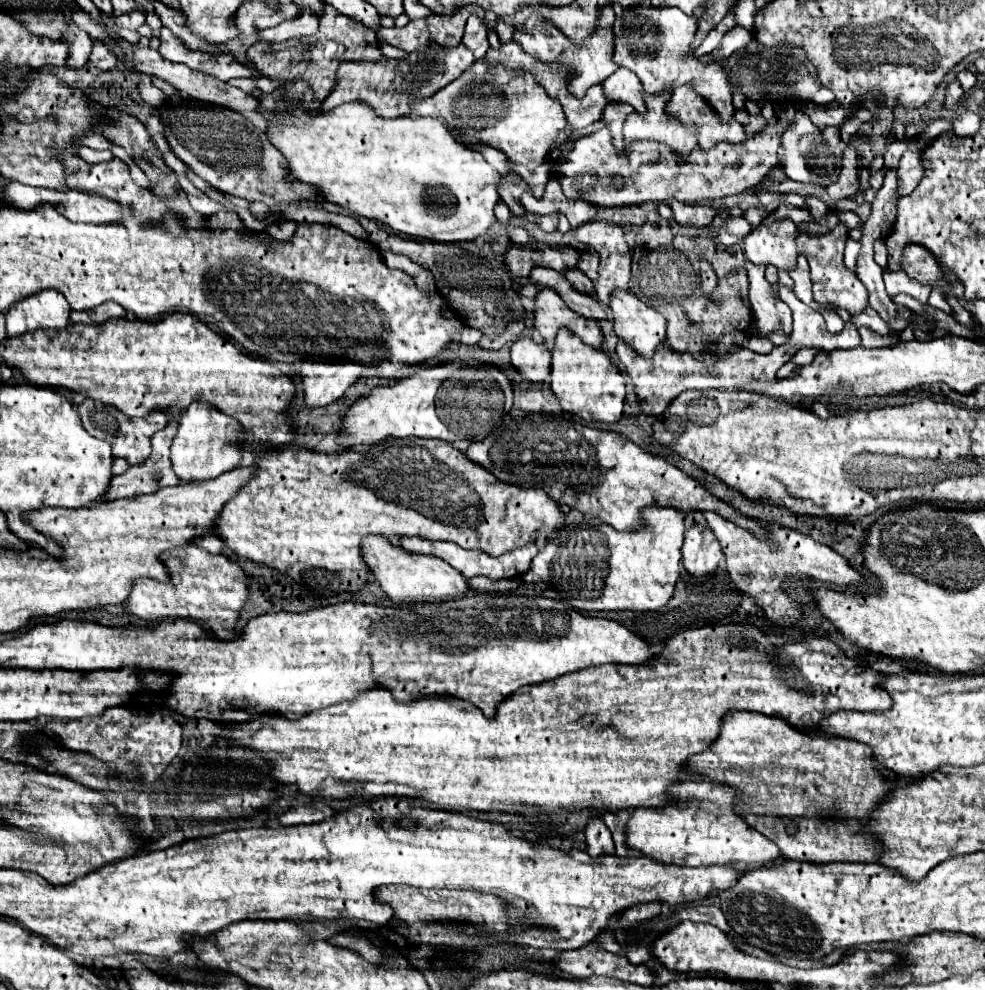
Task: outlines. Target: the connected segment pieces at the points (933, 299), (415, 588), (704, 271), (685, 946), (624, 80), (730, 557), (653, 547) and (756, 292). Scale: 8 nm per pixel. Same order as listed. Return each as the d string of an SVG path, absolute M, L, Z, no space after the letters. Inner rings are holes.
M933 290L930 294L930 297L928 299L928 305L931 307L935 307L937 310L941 310L946 312L947 314L952 313L952 309L950 305L948 304L945 294L942 290Z
M368 535L360 551L364 551L364 559L368 567L372 567L372 575L378 579L384 593L398 605L416 601L446 601L468 593L466 577L450 567L446 561L424 553L404 551L400 545L390 543L382 535Z
M700 261L700 277L702 277L702 283L700 283L702 293L710 295L712 291L716 291L718 279L716 279L716 273L712 271L712 265L708 261Z
M684 921L680 925L676 925L674 929L670 929L668 933L660 935L654 945L652 945L652 955L656 959L660 959L668 969L672 971L685 973L694 971L696 973L710 971L712 961L716 963L716 953L730 953L730 941L724 931L720 931L714 925L708 923L692 923L692 921ZM714 941L724 941L724 949L714 949Z
M618 69L608 81L602 83L606 97L612 101L628 103L632 105L636 111L644 111L644 97L642 97L642 83L636 77L636 73L628 71L628 69Z
M704 513L704 517L724 547L722 551L726 555L726 565L728 565L732 581L736 583L738 589L746 591L752 599L756 599L758 607L762 607L766 617L774 623L792 625L792 619L800 617L800 603L796 603L792 597L788 597L782 591L784 581L790 581L798 575L810 575L816 581L832 583L838 587L846 587L846 585L864 581L862 575L850 567L846 557L838 555L828 545L814 541L806 533L800 533L800 531L794 531L794 529L788 529L788 527L782 527L776 523L764 525L766 539L770 539L770 545L768 545L768 541L762 541L760 537L752 535L748 529L736 527L732 521L728 521L716 513Z
M646 507L644 509L646 525L642 531L616 531L608 527L608 523L600 523L598 519L590 523L570 523L560 527L556 535L548 537L544 549L532 559L530 569L522 575L526 583L550 583L550 587L558 593L558 599L568 607L578 611L652 611L660 609L668 603L674 591L674 583L680 575L680 559L682 559L682 543L684 543L684 515L674 507Z
M746 259L746 273L750 281L750 303L754 309L754 317L758 319L758 329L762 335L770 333L776 323L782 323L786 335L792 333L792 311L778 297L774 285L770 285L764 277L766 267L754 265Z

